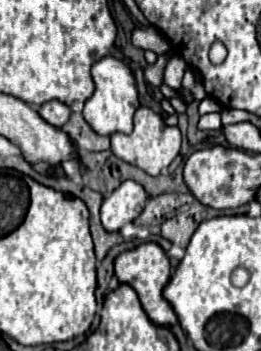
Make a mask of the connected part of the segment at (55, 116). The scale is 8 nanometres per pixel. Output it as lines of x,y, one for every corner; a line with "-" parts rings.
50,100
40,106
40,116
56,128
62,128
70,118
70,108
60,100

